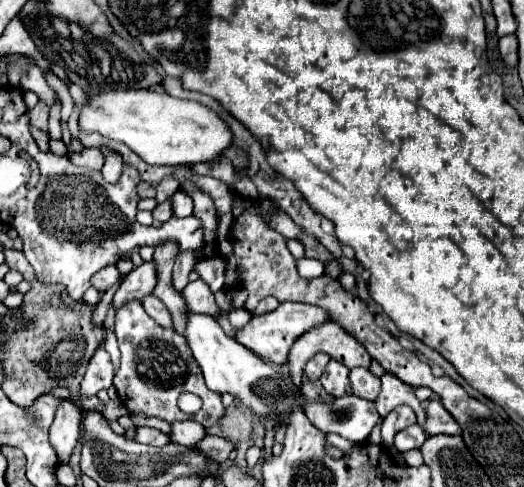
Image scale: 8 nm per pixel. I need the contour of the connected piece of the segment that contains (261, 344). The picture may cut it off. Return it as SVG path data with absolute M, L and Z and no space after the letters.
M280 303L276 311L268 313L268 315L260 315L260 317L252 317L250 323L240 329L236 333L236 339L252 349L256 355L260 355L262 359L270 361L272 365L282 365L288 361L288 353L290 353L290 347L292 343L302 337L306 331L310 331L312 327L318 327L322 323L330 321L330 315L322 309L322 307L316 307L316 305L306 305L306 303Z

